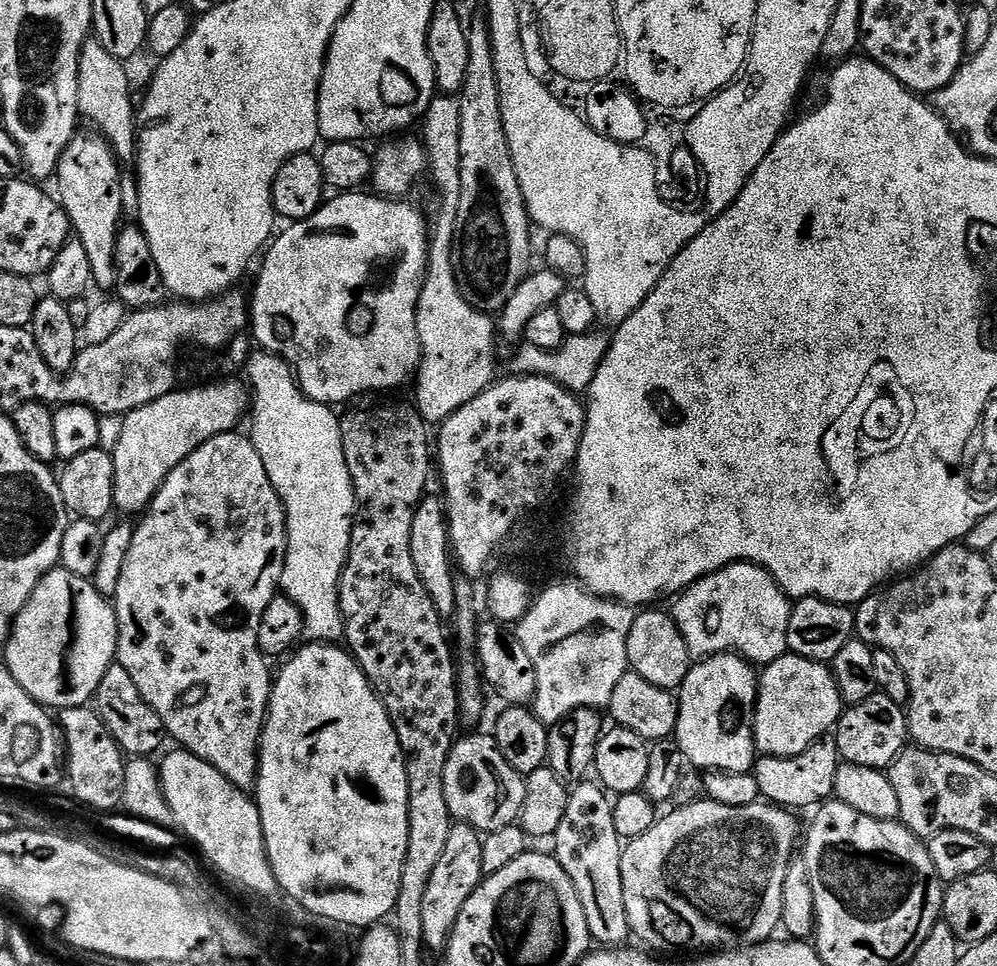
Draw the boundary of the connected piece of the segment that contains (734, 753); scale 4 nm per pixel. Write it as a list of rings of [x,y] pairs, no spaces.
[[[721,654],[719,656],[707,657],[703,662],[693,663],[692,669],[686,674],[684,684],[678,690],[678,703],[680,706],[680,717],[678,718],[678,726],[674,733],[674,739],[677,744],[682,746],[682,754],[685,761],[689,765],[692,764],[696,768],[704,768],[708,772],[746,772],[751,773],[758,759],[758,749],[756,746],[756,698],[758,695],[758,672],[749,661],[743,656],[735,654]]]

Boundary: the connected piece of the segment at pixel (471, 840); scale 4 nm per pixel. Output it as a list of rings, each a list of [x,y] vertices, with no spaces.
[[[457,823],[450,834],[450,842],[446,842],[446,850],[432,872],[428,889],[424,895],[422,906],[422,926],[424,927],[424,942],[429,949],[447,949],[456,928],[458,918],[466,906],[466,902],[475,894],[486,873],[482,864],[481,833],[468,824]]]

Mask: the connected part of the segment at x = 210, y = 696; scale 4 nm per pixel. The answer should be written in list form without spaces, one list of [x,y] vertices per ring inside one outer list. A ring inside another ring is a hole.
[[[239,431],[218,434],[194,450],[190,458],[182,461],[166,478],[166,482],[156,492],[156,497],[147,509],[144,521],[135,525],[130,554],[126,554],[126,566],[122,566],[122,578],[114,597],[116,621],[120,637],[116,647],[118,662],[134,678],[134,684],[146,698],[146,702],[162,718],[164,731],[169,737],[177,740],[179,747],[185,752],[193,752],[202,762],[210,762],[214,770],[226,774],[234,786],[246,793],[256,787],[260,774],[260,746],[264,739],[264,728],[272,702],[272,686],[274,672],[268,669],[269,661],[260,649],[258,632],[262,626],[262,614],[266,614],[266,606],[278,594],[280,579],[288,557],[288,516],[284,512],[284,504],[280,495],[274,490],[270,478],[266,474],[266,466],[262,466],[262,458],[247,435],[240,436]]]

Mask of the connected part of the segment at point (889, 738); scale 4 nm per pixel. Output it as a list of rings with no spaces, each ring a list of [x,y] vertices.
[[[877,694],[861,704],[853,704],[834,728],[834,739],[843,763],[887,770],[905,748],[909,747],[908,713],[901,705]]]

